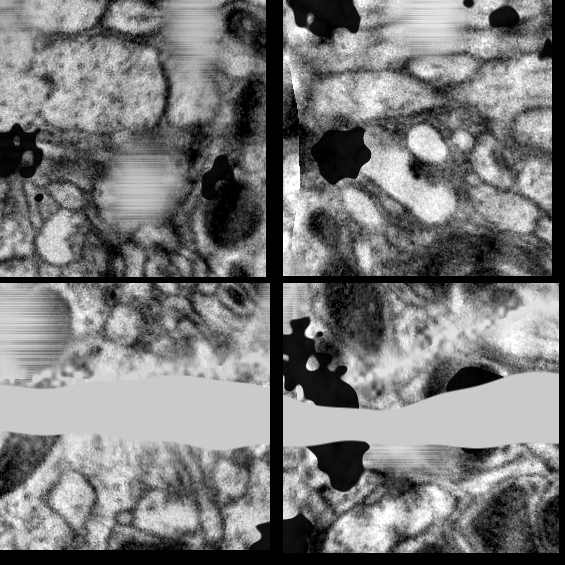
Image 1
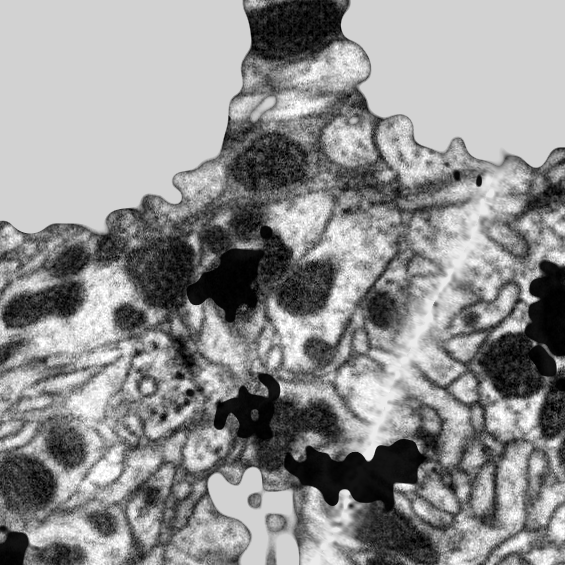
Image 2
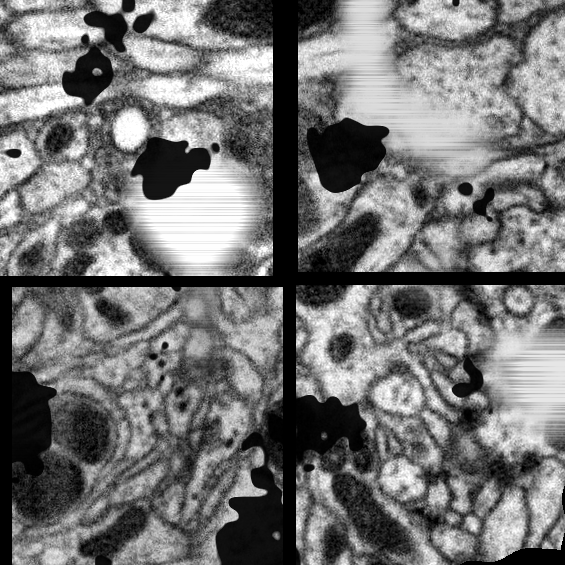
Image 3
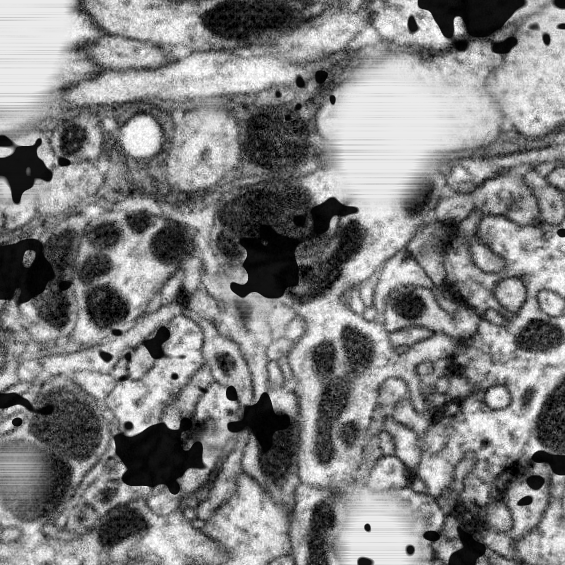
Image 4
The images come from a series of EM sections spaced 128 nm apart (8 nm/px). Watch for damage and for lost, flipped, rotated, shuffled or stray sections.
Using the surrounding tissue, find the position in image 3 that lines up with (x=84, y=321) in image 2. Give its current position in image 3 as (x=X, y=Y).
(x=101, y=313)

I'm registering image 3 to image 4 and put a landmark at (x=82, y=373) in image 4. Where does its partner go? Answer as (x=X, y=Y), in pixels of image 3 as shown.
(x=94, y=377)

